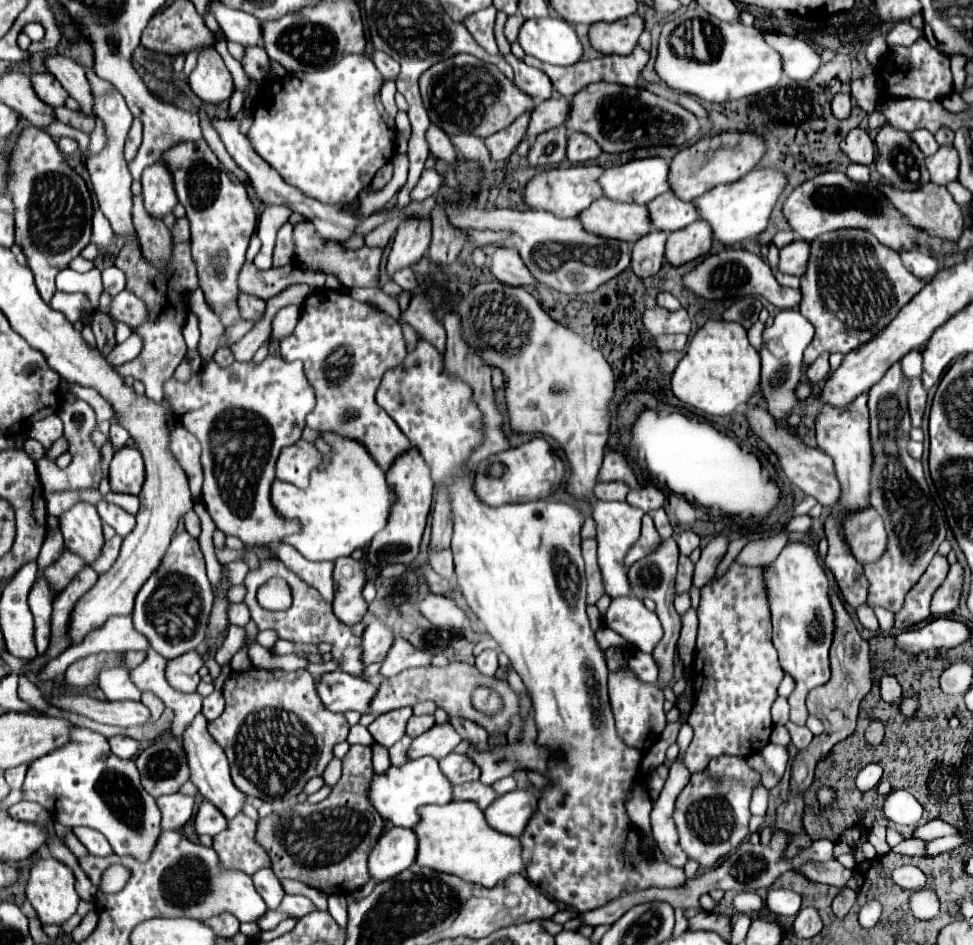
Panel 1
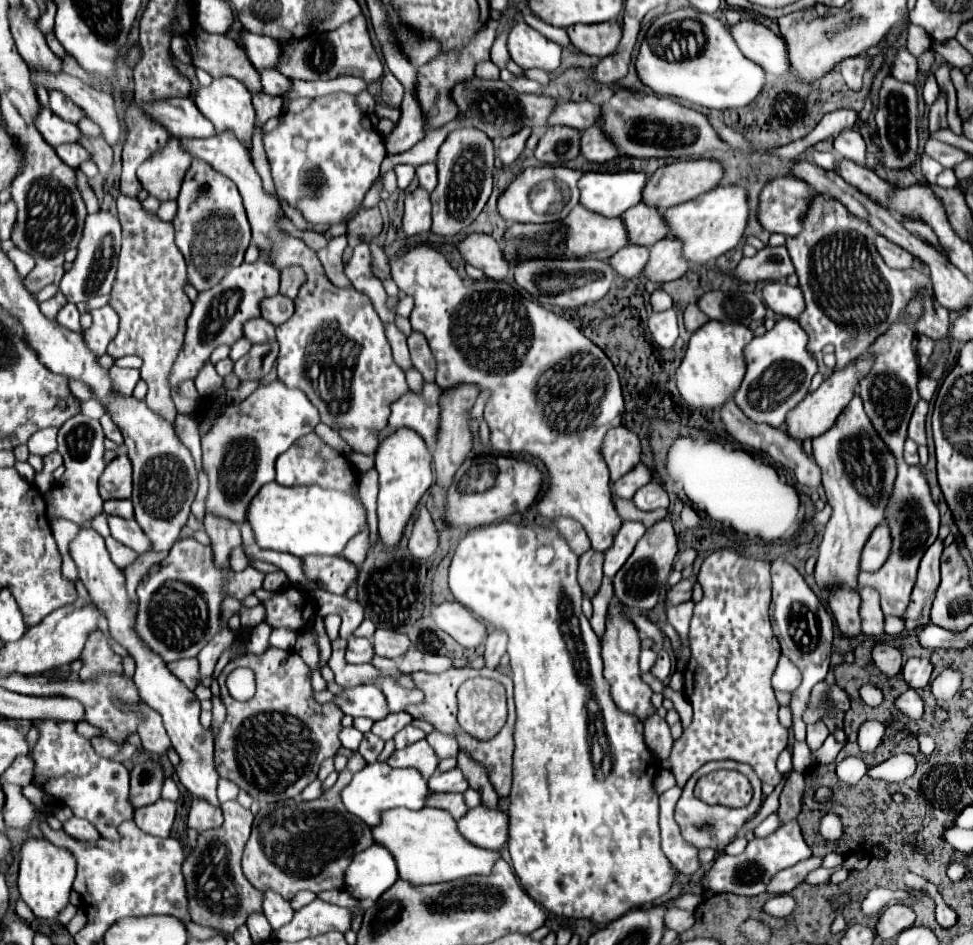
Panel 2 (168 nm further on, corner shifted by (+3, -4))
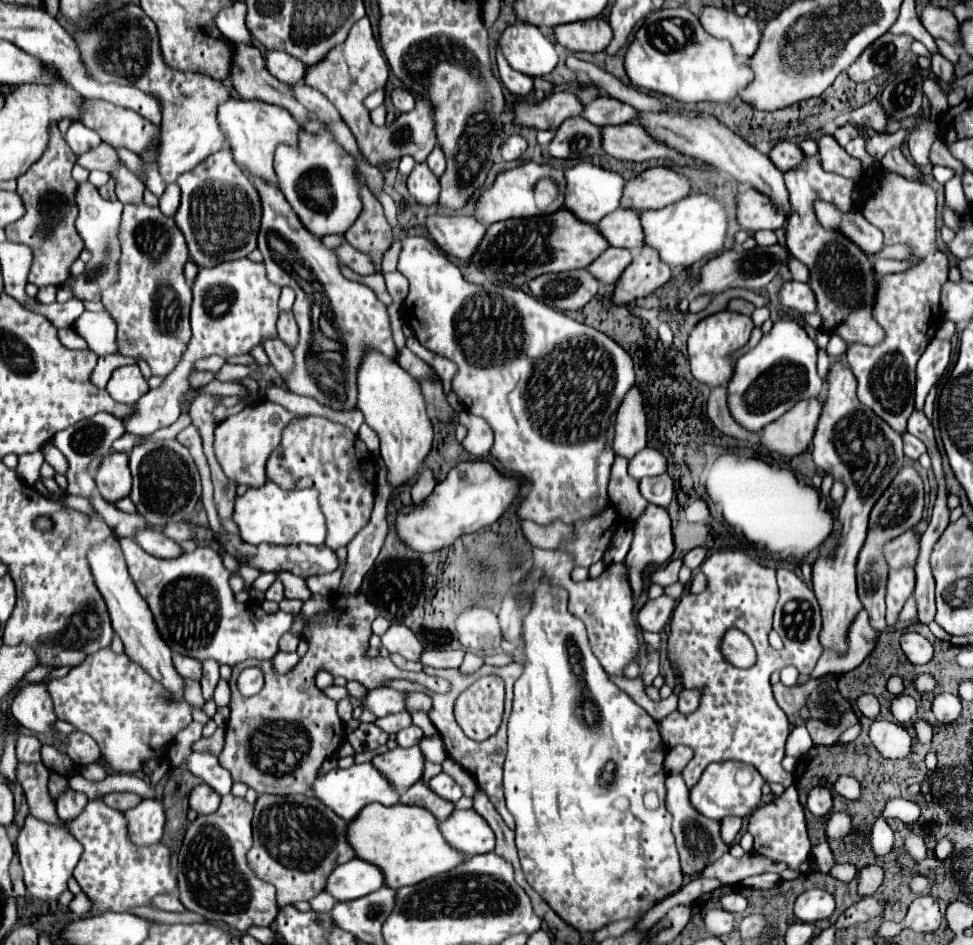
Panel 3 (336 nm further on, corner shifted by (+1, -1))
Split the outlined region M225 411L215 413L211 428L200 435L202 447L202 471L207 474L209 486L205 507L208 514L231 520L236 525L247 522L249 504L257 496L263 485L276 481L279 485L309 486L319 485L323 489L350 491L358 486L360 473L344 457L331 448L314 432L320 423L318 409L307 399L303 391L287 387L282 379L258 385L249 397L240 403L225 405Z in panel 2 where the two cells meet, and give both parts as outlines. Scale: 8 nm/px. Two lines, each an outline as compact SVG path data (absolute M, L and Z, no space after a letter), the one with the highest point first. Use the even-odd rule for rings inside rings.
M277 376L270 382L260 383L240 403L224 408L225 411L215 413L209 431L200 435L202 471L209 482L205 507L208 514L242 525L247 522L249 504L261 487L274 481L277 457L297 439L314 432L320 416L303 391L287 387Z
M315 432L297 439L287 451L277 457L275 464L276 483L286 487L319 485L323 489L350 491L358 486L360 473L344 457L331 448Z

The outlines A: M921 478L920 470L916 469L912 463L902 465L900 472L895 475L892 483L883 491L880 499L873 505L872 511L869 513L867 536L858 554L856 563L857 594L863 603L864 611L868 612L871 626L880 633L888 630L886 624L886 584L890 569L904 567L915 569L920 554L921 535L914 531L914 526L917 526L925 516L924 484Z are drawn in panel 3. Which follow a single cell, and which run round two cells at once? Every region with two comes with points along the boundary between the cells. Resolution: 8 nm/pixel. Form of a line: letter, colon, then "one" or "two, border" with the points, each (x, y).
A: two, border (913, 529), (904, 531), (883, 546), (885, 562), (890, 568)

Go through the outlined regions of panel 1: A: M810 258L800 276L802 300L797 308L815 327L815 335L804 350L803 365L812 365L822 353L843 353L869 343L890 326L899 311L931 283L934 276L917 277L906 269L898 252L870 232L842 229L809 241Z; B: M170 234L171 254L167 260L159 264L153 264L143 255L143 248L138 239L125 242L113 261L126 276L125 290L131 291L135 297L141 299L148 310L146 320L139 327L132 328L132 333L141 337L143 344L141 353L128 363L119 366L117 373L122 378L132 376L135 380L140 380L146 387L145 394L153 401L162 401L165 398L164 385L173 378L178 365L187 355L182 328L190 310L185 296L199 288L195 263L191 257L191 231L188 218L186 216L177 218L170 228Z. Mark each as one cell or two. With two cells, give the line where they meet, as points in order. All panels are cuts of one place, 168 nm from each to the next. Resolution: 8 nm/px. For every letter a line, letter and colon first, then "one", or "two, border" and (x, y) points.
A: one
B: one

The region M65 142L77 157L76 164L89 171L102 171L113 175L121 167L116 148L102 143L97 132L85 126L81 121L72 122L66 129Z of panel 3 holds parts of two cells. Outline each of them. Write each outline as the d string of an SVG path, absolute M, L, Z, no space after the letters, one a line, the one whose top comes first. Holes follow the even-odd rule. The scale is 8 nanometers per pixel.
M81 121L72 122L66 129L64 140L75 156L78 157L82 156L82 153L87 153L90 149L96 148L98 144L102 144L97 132L85 126Z
M98 144L96 148L77 157L76 164L89 171L102 171L113 175L121 167L122 160L119 158L116 148L110 144Z

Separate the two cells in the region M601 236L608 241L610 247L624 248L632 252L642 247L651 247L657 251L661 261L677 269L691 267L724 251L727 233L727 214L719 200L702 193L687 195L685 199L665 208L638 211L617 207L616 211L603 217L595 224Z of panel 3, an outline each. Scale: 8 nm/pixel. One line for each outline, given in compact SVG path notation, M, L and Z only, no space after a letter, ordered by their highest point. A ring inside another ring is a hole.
M690 194L665 208L639 211L639 216L644 233L644 247L655 249L660 260L673 269L689 268L704 258L724 251L723 244L728 228L727 214L723 204L707 194Z
M617 207L616 211L597 222L595 228L608 241L610 247L624 248L632 252L644 247L644 233L638 210Z

